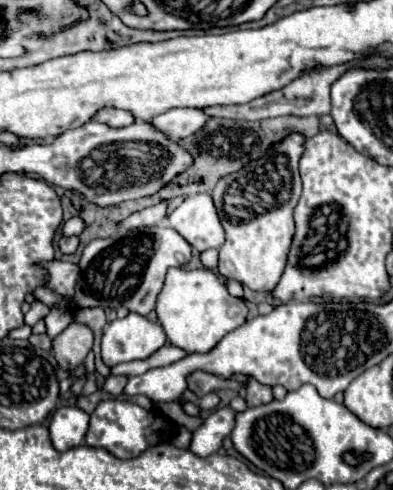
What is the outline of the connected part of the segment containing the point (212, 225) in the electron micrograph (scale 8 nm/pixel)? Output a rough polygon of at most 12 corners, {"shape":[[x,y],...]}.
{"shape":[[208,193],[168,215],[196,251],[218,249],[224,229]]}

